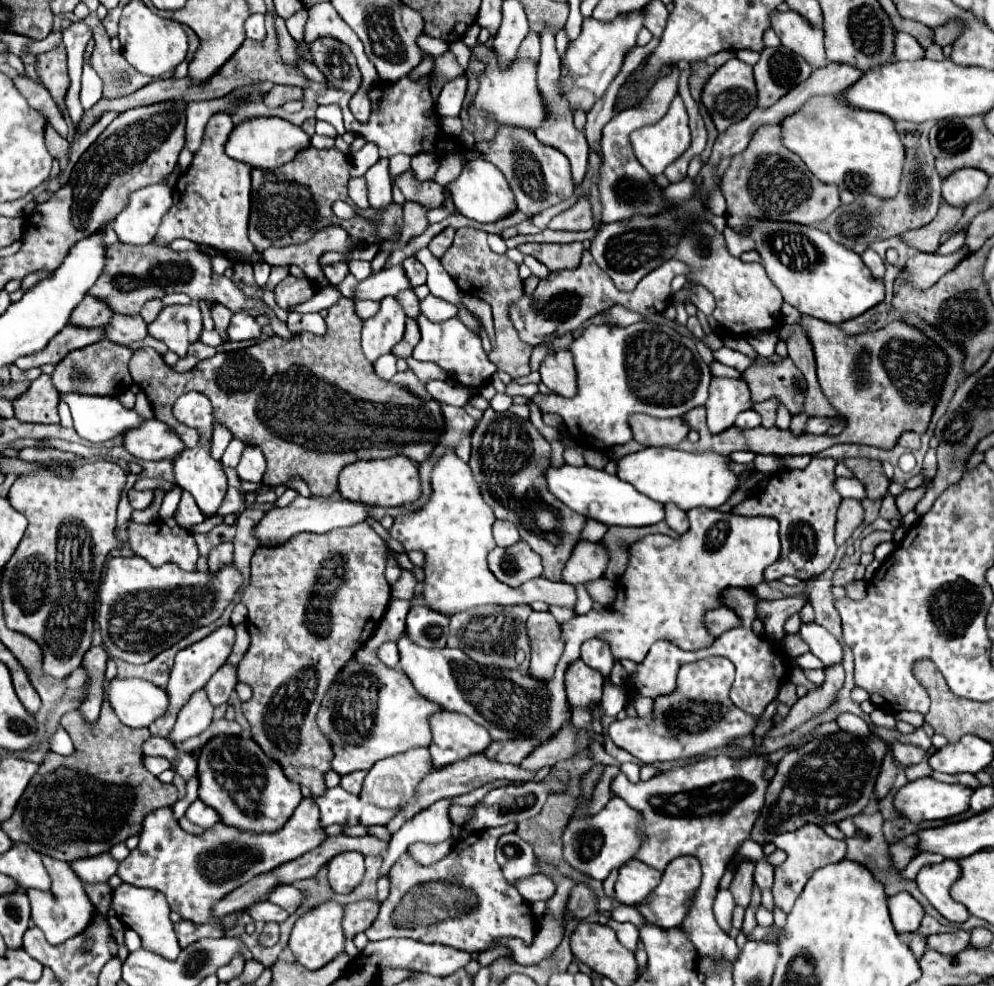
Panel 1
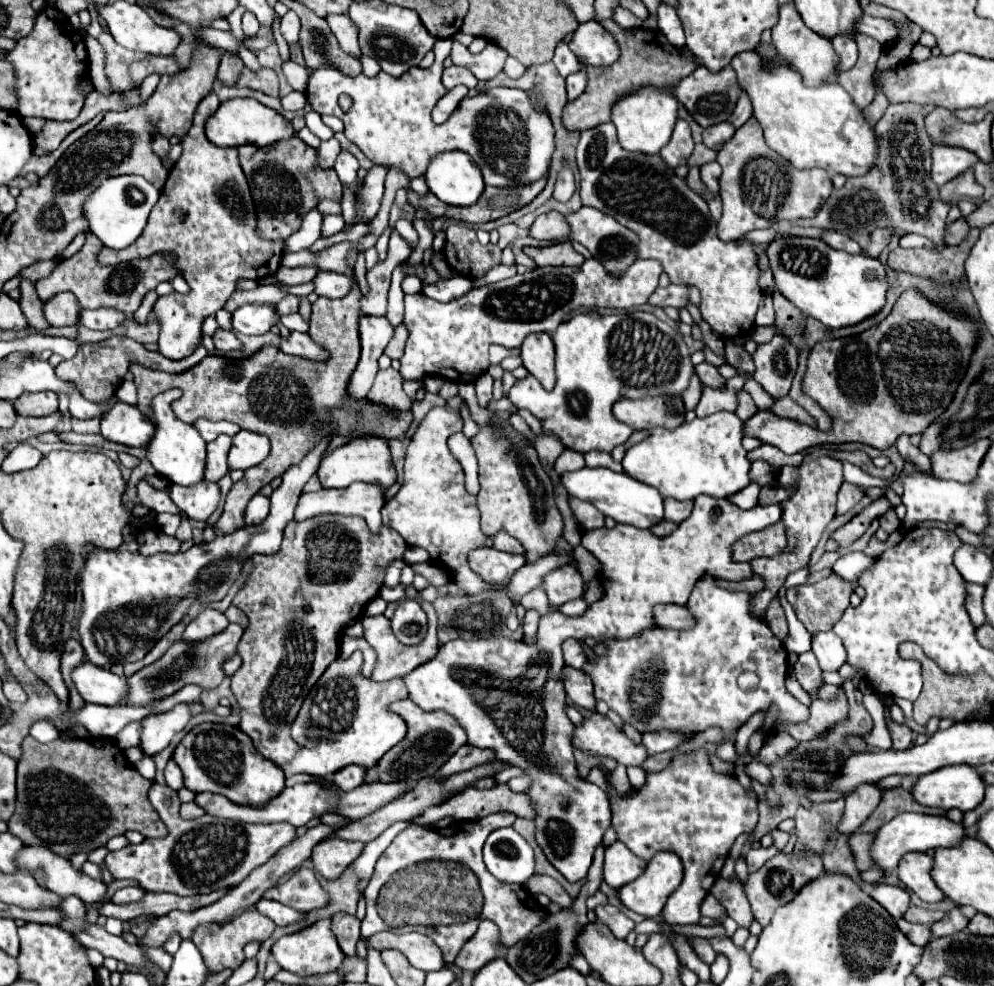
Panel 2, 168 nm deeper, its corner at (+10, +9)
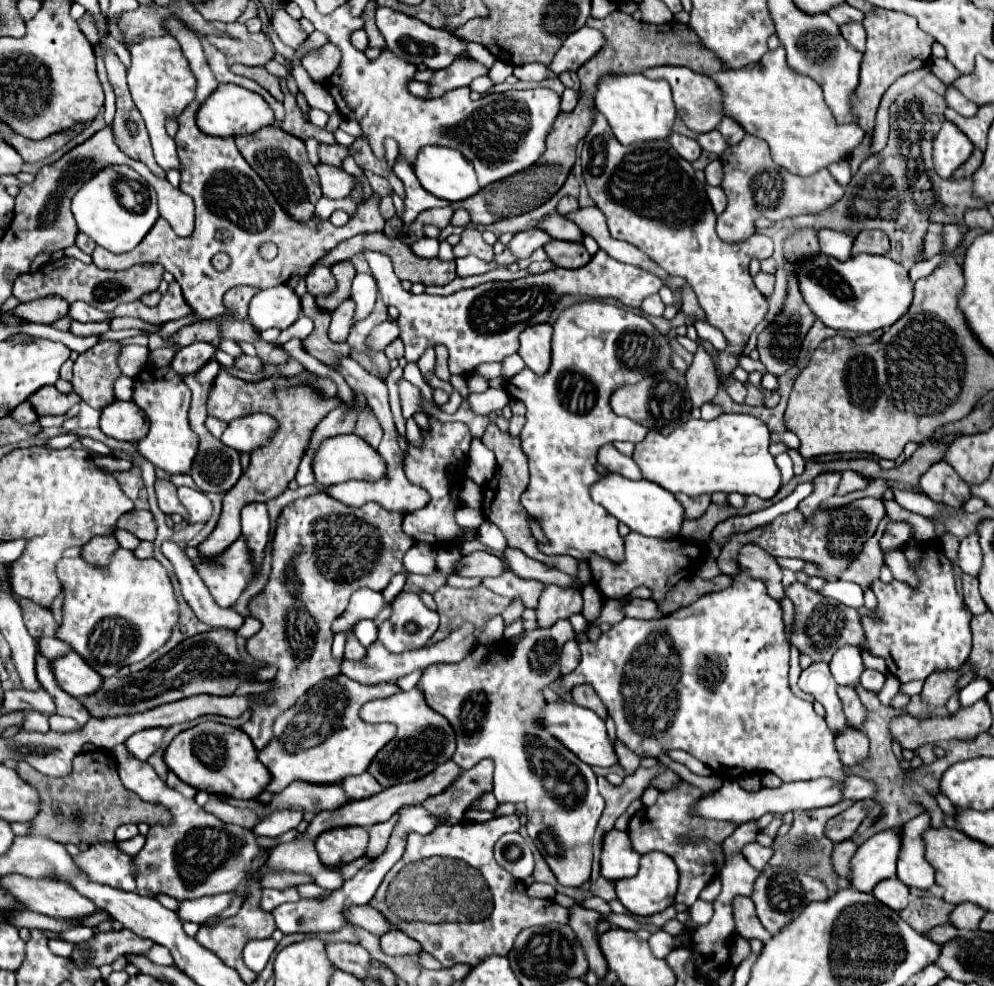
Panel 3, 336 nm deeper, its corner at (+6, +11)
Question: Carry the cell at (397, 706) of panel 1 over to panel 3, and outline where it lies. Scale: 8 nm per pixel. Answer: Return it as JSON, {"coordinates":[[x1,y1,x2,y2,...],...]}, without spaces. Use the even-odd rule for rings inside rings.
{"coordinates":[[344,676,320,680,310,692,306,692,290,710,286,710,274,722,272,742,258,752,258,758,272,774,268,786,270,792,282,792,290,782,304,780,314,784,336,784,348,774,362,774,380,748,384,748,392,736,396,736,394,724,364,724,360,720,360,708,376,698,388,698,398,694,400,688,392,682,376,686,356,684]]}

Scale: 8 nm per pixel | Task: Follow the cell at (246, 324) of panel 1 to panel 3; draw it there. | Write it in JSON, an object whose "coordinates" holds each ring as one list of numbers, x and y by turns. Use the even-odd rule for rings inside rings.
{"coordinates":[[286,284,260,290,248,306,248,320,256,330,284,330,300,316,300,298]]}

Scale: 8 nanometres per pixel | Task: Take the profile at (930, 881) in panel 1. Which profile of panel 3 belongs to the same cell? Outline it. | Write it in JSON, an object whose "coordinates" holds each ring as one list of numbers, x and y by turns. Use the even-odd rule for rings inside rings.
{"coordinates":[[924,812,902,826,902,848,898,858,898,878,910,886,928,890,934,886,934,870,930,868,924,852,922,834,930,828,930,814]]}

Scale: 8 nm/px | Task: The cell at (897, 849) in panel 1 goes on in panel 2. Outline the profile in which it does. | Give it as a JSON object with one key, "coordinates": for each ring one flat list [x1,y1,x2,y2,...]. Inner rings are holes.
{"coordinates":[[854,832,854,834,850,836,850,840,848,840,848,846,850,846,850,850,852,850,852,856,854,856,854,862,856,862,858,872,864,872,864,870,874,868,874,862,872,862,872,858,870,858,872,838,874,838,874,834]]}

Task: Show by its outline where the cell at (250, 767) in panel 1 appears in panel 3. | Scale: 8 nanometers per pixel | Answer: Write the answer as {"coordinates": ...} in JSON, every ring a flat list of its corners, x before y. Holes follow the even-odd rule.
{"coordinates":[[200,722,180,732,168,746,164,760,168,768,196,790,226,794,234,798,256,798,272,782,270,772,258,760,252,740,240,728,218,722]]}

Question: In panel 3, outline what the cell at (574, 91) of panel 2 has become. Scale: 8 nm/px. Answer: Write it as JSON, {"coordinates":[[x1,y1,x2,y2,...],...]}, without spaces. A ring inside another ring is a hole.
{"coordinates":[[566,88,562,94,562,112,570,112,578,102,578,94,574,88]]}

